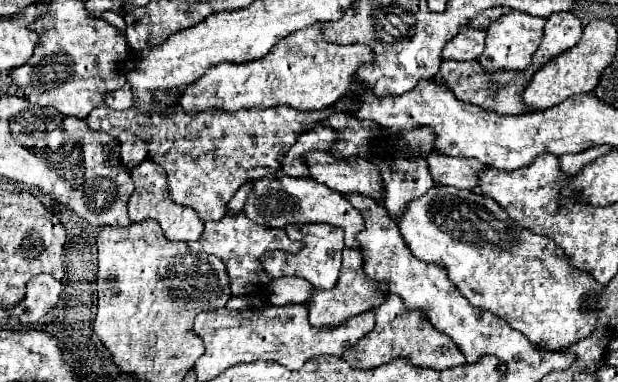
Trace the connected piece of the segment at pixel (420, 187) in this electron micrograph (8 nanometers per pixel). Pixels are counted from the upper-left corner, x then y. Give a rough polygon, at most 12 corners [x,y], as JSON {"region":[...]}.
{"region":[[395,157],[385,209],[401,217],[433,187],[425,161]]}

